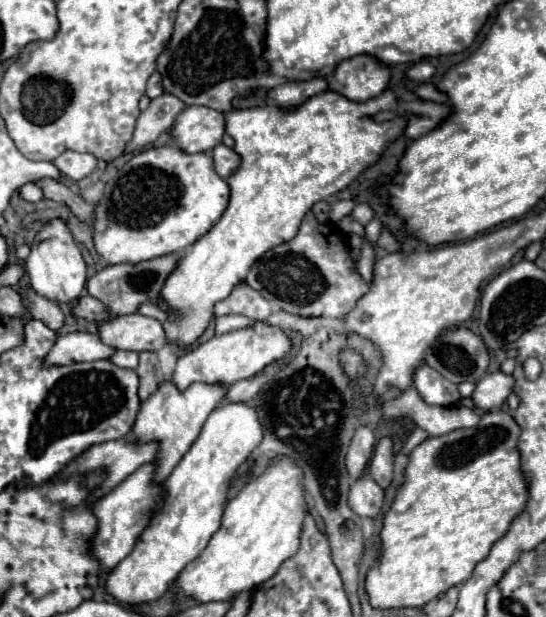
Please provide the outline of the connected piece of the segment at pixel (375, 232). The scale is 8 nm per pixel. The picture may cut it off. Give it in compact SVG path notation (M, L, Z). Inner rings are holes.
M375 216L367 226L365 226L365 234L367 234L367 238L375 244L377 242L377 238L379 238L379 232L381 232L381 228L383 228L383 224L381 224L381 220Z

